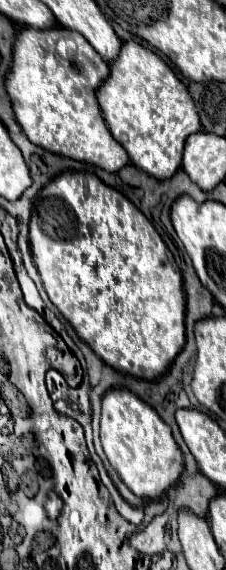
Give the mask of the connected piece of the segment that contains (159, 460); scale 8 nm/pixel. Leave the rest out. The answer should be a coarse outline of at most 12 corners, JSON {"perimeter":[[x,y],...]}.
{"perimeter":[[128,389],[104,395],[100,443],[136,497],[180,481],[170,427]]}

